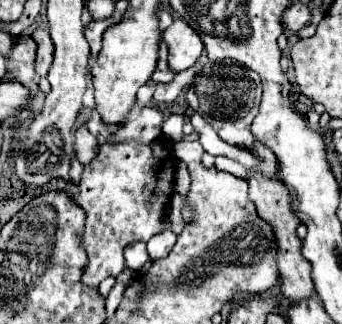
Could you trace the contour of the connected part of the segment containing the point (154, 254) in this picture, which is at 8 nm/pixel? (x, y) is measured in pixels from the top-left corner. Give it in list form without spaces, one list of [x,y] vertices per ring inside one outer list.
[[[167,213],[165,221],[163,221],[163,231],[161,231],[159,235],[151,237],[151,239],[149,239],[149,243],[147,243],[147,251],[149,251],[151,261],[165,257],[165,255],[173,249],[173,245],[175,245],[175,237],[177,237],[177,235],[173,233],[171,217],[169,217],[169,213]]]

